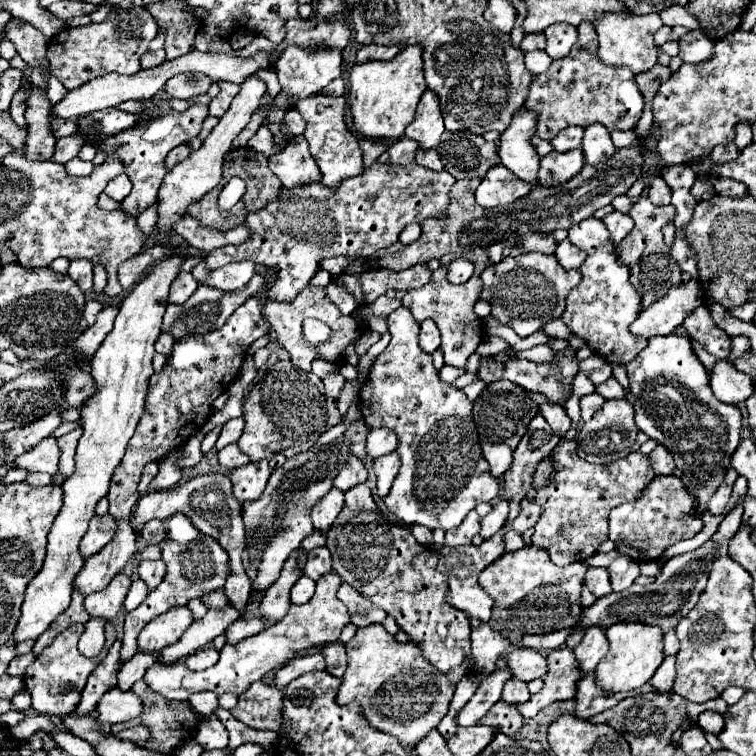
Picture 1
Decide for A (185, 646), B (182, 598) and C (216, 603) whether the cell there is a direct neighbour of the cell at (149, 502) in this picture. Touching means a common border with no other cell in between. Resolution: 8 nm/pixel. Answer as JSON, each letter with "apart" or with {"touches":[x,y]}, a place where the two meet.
{"A":{"touches":[237,609]},"B":{"touches":[205,535]},"C":{"touches":[226,596]}}

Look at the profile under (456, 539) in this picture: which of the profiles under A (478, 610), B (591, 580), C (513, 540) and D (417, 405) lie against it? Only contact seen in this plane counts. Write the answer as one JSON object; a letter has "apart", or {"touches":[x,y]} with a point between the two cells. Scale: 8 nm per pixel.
{"A":{"touches":[458,546]},"B":"apart","C":"apart","D":{"touches":[461,522]}}

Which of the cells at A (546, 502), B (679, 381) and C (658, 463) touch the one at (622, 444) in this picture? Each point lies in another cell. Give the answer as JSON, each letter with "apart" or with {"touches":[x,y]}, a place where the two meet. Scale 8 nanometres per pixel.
{"A":{"touches":[597,463]},"B":{"touches":[634,412]},"C":"apart"}

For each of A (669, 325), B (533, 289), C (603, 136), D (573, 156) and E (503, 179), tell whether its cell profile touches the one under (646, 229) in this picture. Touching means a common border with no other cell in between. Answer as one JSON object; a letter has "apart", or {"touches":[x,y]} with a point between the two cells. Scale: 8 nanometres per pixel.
{"A":{"touches":[663,294]},"B":"apart","C":"apart","D":"apart","E":"apart"}

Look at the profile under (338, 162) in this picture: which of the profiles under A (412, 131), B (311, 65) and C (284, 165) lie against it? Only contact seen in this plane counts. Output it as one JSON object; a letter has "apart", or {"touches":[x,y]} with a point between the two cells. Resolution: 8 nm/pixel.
{"A":"apart","B":{"touches":[302,98]},"C":{"touches":[313,156]}}

